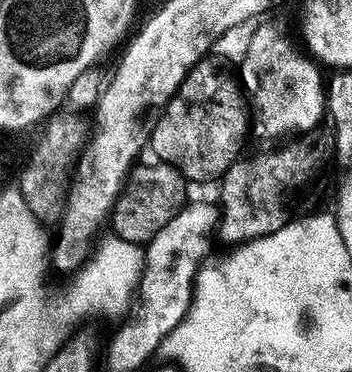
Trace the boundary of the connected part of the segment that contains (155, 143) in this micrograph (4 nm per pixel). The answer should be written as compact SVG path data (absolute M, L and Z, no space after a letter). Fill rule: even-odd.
M205 58L199 60L194 67L189 70L186 74L186 78L180 81L178 90L170 98L170 102L164 105L162 111L159 113L158 119L151 129L150 132L150 148L156 151L155 159L161 164L168 164L172 168L177 168L177 170L182 173L184 179L189 182L195 182L204 184L207 180L213 180L213 182L219 181L223 177L224 172L230 167L231 164L235 164L237 160L241 159L242 153L240 152L244 148L244 139L247 138L248 132L250 136L250 100L246 95L245 89L242 87L241 81L237 79L235 75L231 76L218 61L212 60L213 58Z

